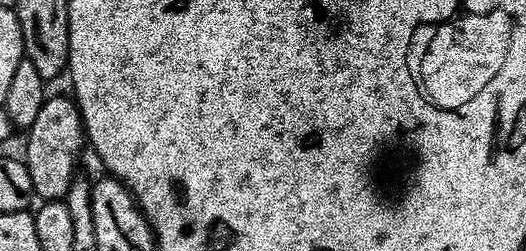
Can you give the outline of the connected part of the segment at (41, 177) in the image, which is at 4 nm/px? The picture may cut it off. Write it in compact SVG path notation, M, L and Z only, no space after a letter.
M65 95L45 98L42 109L38 109L38 117L34 117L34 125L26 129L28 140L24 143L22 158L26 169L30 169L30 181L34 181L35 198L40 201L63 200L67 196L73 179L78 175L76 162L80 159L80 150L86 147L80 109L75 98Z

